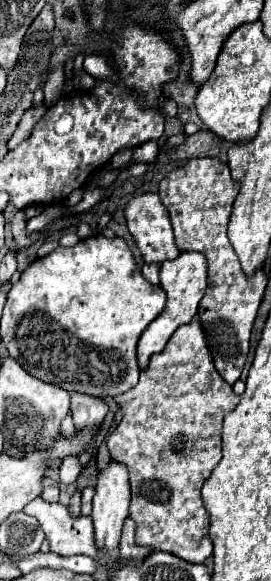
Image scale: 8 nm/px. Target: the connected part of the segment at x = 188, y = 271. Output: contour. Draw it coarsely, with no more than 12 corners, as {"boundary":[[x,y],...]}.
{"boundary":[[182,252],[160,264],[166,306],[136,346],[140,370],[196,316],[206,258]]}

